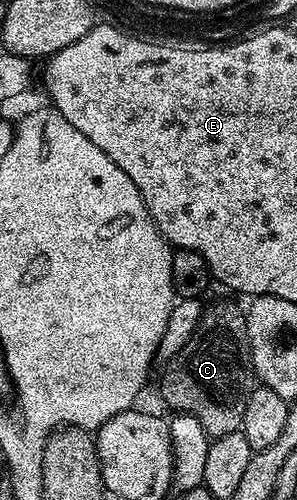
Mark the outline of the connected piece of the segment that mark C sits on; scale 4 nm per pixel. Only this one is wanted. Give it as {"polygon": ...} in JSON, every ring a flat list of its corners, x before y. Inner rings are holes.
{"polygon":[[220,301,203,310,200,322,186,347,174,355,163,366,164,374,160,377,160,397,176,413,189,413,202,423,209,438,215,439,235,433,243,426,246,415,246,403,253,391,253,374,250,372,250,358,248,355,248,332,246,331,247,312,239,309,232,301]]}

